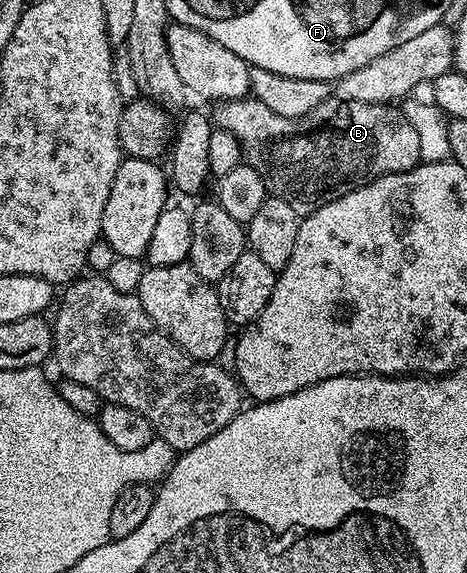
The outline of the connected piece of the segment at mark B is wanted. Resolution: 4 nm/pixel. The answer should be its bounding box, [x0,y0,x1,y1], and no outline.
[211,96,421,216]

